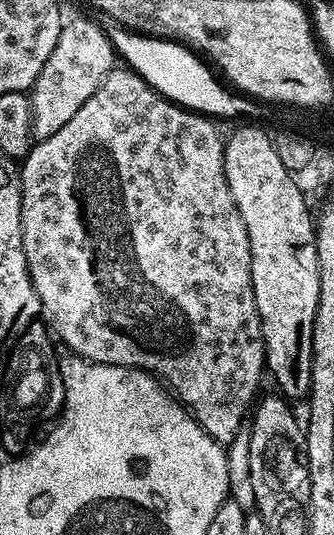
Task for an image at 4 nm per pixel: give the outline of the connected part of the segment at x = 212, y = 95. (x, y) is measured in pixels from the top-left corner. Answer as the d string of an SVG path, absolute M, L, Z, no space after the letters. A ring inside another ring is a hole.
M112 24L107 27L107 36L115 48L117 55L138 76L148 81L162 96L166 96L175 104L183 108L189 108L199 114L212 118L218 116L252 116L264 118L268 114L269 107L244 94L226 90L219 82L215 71L211 70L200 60L190 48L177 41L163 40L155 36L147 36L142 33L130 31L121 25Z

